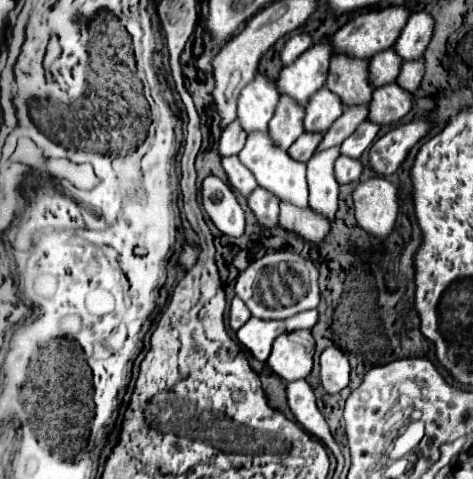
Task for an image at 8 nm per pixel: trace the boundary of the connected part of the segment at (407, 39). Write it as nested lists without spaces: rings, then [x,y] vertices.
[[[417,11],[409,17],[409,23],[405,25],[405,31],[401,31],[401,37],[393,45],[397,55],[401,55],[405,61],[419,59],[427,45],[433,39],[435,31],[435,19],[427,11]]]

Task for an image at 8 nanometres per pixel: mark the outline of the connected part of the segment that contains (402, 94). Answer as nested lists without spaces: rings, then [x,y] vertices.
[[[389,83],[373,91],[371,103],[373,111],[369,111],[369,119],[377,121],[379,125],[389,125],[411,111],[413,93],[405,91],[399,83]]]

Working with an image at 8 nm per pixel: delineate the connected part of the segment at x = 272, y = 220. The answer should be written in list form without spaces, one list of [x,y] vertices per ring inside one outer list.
[[[257,187],[249,197],[249,207],[265,229],[273,229],[279,219],[279,199],[263,187]]]

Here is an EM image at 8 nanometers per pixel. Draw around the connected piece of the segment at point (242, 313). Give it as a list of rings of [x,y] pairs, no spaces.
[[[233,297],[233,301],[231,301],[231,311],[229,311],[229,327],[233,329],[233,331],[237,331],[237,329],[241,329],[243,325],[245,325],[245,321],[251,317],[251,313],[249,313],[249,309],[247,309],[247,305],[239,299],[239,297]]]

